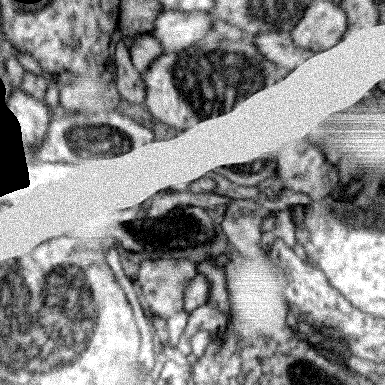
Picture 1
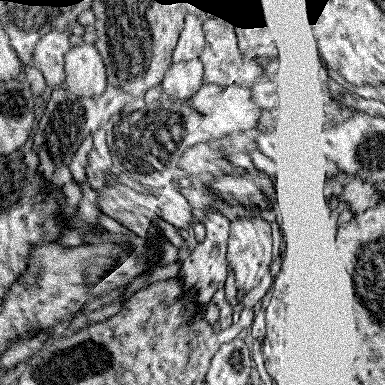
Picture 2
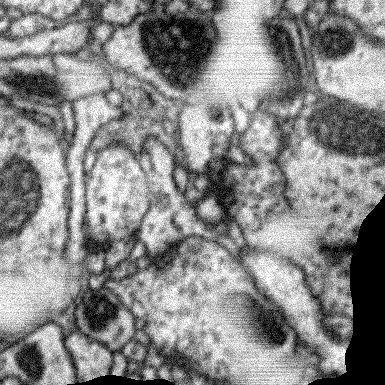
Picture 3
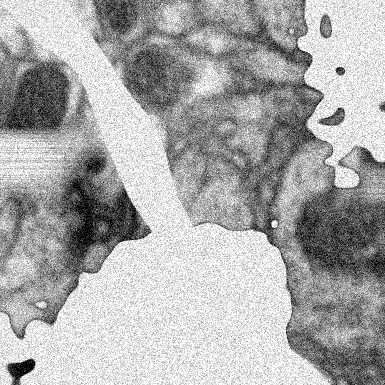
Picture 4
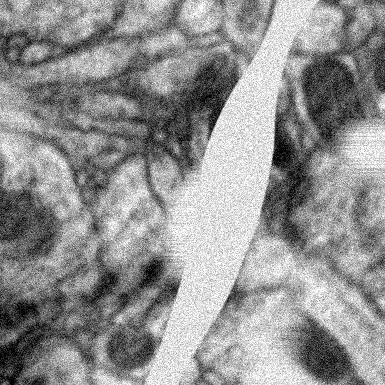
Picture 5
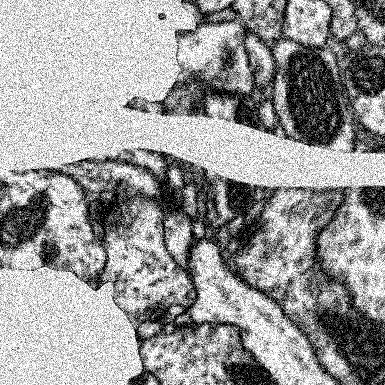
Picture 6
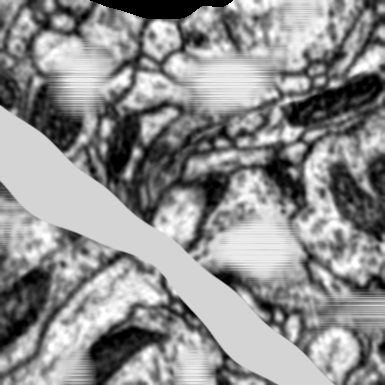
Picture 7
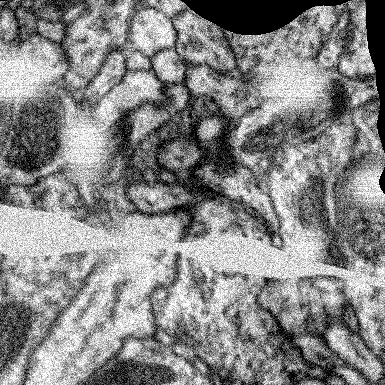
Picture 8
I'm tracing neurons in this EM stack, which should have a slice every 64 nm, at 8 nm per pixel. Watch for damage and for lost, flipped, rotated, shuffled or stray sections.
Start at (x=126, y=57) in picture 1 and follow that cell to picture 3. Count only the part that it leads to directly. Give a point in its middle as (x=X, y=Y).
(x=101, y=32)

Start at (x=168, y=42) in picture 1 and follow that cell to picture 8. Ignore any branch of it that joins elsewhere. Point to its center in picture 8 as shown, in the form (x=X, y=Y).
(x=154, y=29)

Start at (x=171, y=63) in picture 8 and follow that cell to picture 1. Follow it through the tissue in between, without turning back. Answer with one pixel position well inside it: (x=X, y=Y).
(x=144, y=48)

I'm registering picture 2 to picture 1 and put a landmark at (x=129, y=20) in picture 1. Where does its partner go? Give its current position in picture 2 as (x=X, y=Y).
(x=231, y=64)

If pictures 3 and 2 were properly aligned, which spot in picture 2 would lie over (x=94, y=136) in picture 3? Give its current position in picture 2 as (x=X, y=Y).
(x=271, y=200)

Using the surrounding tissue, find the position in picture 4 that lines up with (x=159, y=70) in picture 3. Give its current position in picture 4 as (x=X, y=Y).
(x=183, y=96)

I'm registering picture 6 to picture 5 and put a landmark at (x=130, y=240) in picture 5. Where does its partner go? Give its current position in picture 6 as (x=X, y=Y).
(x=140, y=284)

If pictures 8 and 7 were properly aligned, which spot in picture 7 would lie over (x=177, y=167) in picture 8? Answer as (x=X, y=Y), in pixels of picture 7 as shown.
(x=230, y=136)

